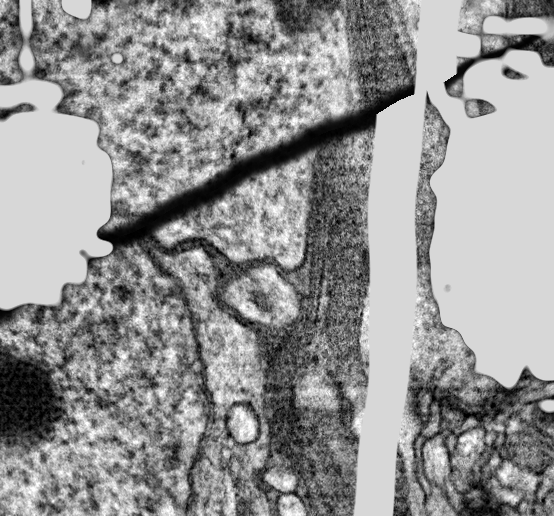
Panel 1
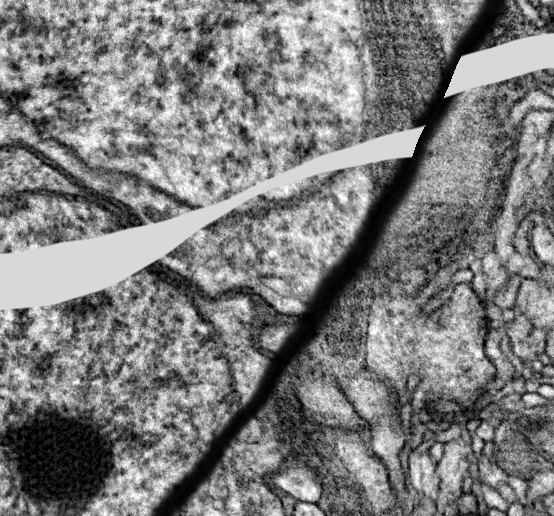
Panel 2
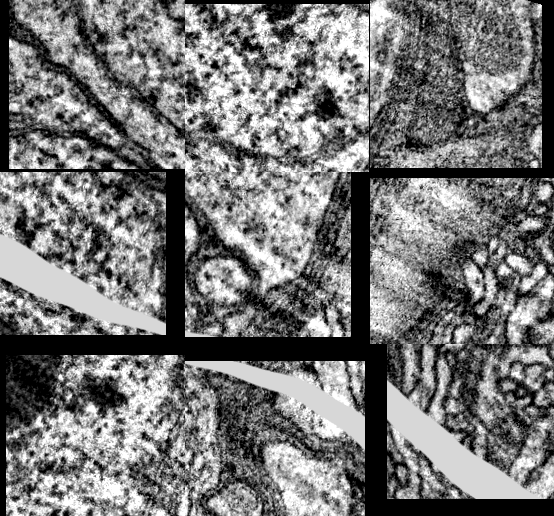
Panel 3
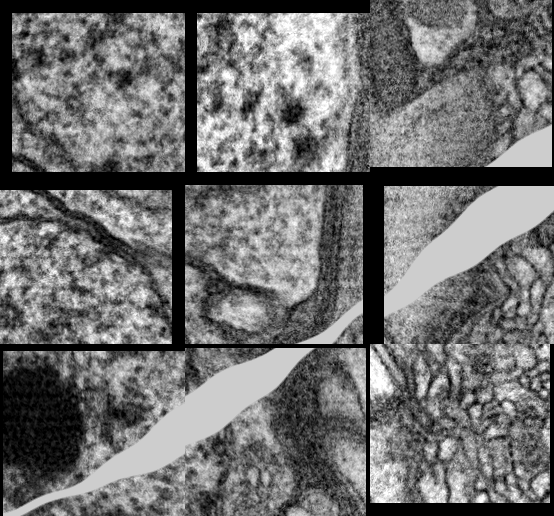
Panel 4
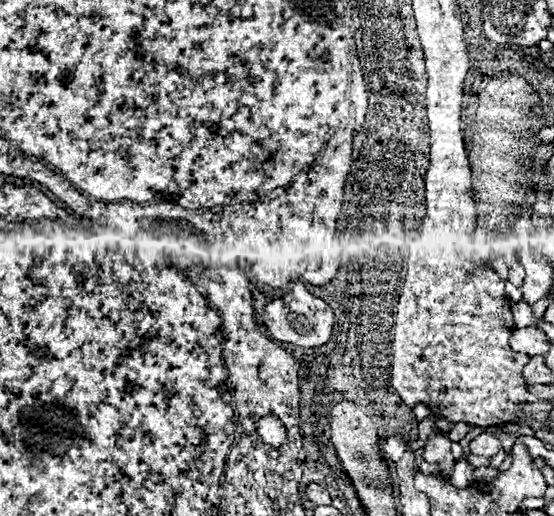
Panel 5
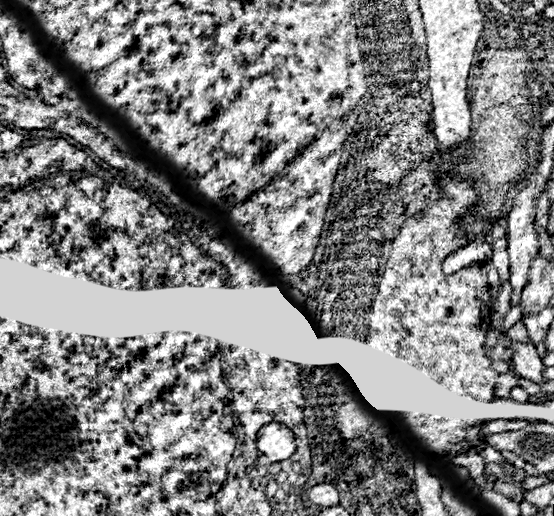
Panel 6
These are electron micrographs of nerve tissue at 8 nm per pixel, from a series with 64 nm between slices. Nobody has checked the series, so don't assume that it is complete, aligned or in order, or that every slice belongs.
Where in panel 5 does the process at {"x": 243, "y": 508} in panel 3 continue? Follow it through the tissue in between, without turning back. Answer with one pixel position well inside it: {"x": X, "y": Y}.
{"x": 320, "y": 495}

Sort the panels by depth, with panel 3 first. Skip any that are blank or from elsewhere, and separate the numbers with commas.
3, 4, 2, 1, 6, 5

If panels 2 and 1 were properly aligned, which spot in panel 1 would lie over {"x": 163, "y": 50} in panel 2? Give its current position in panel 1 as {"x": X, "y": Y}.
{"x": 165, "y": 79}

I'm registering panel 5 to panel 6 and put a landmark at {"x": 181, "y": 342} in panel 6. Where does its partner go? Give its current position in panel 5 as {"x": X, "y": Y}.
{"x": 180, "y": 333}

